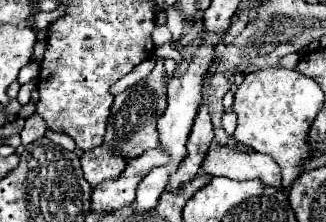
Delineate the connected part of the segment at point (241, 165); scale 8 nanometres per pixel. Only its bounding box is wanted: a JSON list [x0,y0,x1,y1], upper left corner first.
[204,147,284,189]

